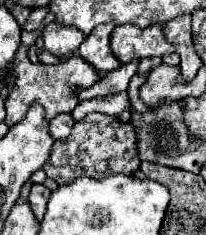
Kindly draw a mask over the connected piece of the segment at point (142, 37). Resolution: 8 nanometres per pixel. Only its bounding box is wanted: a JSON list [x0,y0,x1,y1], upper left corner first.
[111,25,175,63]

